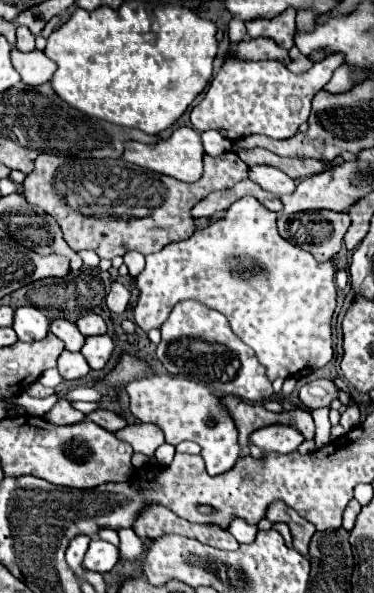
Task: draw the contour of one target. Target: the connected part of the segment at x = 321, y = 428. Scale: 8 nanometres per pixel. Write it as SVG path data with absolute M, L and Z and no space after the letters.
M321 407L311 412L316 427L315 443L317 447L325 447L329 443L329 431L331 431L329 411L330 407Z

